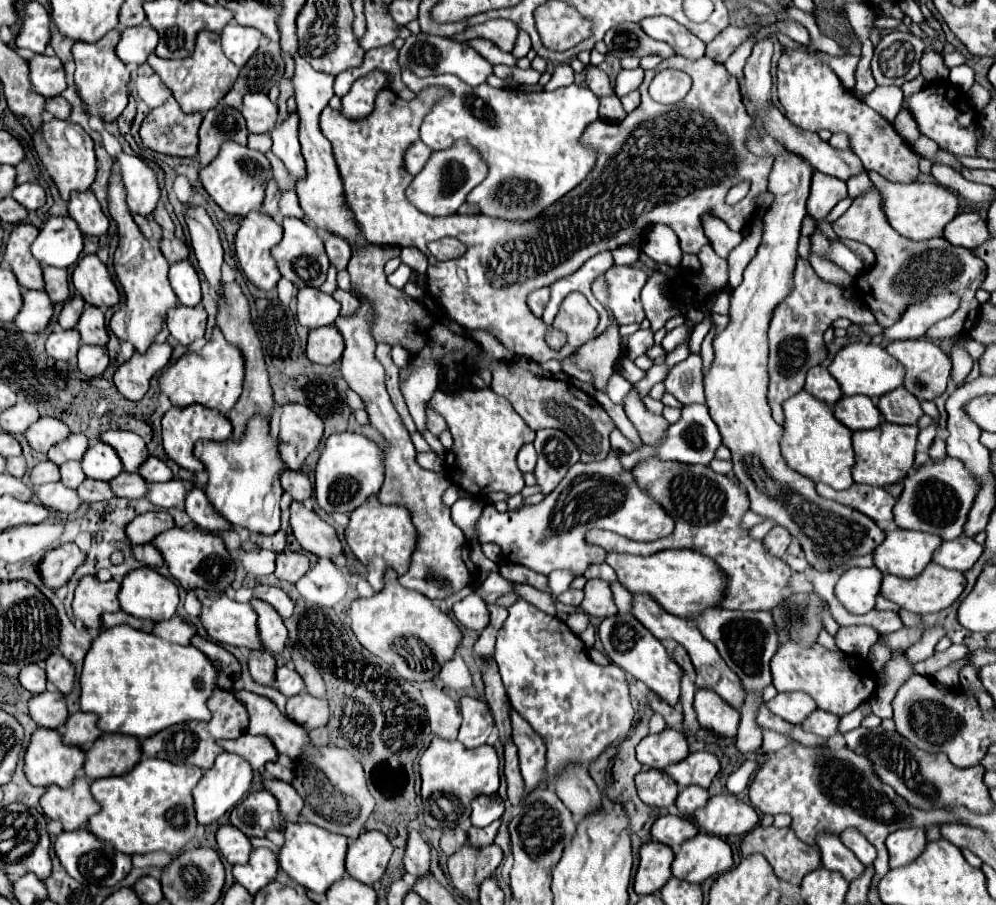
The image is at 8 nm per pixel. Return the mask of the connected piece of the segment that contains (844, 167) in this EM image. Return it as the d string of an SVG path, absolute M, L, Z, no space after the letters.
M772 107L772 111L768 111L768 131L772 131L772 135L776 135L776 139L780 139L780 143L784 143L784 147L800 157L804 157L806 161L810 161L810 165L826 175L834 175L842 181L848 181L850 177L866 171L862 161L852 153L852 151L838 151L834 147L830 147L828 143L820 143L820 137L818 133L810 133L810 131L804 131L800 127L796 127L794 123L790 123L780 111L778 107Z

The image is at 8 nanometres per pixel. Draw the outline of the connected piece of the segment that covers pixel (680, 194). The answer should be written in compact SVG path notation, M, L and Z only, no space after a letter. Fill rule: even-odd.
M674 55L670 59L664 59L656 69L668 69L676 67L692 77L692 89L680 103L674 105L660 105L652 101L648 95L648 87L640 87L642 103L638 109L634 109L624 121L610 123L598 119L584 131L580 137L580 143L586 147L596 149L596 167L588 173L588 179L568 191L564 199L558 199L540 219L532 219L532 223L508 223L506 219L492 219L486 215L448 215L448 217L432 217L424 215L412 203L408 203L406 189L408 183L412 183L412 175L404 167L404 153L406 149L420 137L420 123L424 121L424 115L432 109L432 103L436 99L444 97L444 87L426 87L416 95L412 101L396 99L396 95L390 89L384 89L376 97L374 111L360 121L346 119L340 115L340 111L326 107L320 115L320 131L322 135L332 143L334 157L344 181L344 193L348 207L354 211L356 221L360 223L364 235L372 245L398 245L398 247L418 247L422 253L428 255L428 293L446 309L448 317L460 323L466 329L486 329L496 339L500 339L510 351L516 355L524 355L536 363L548 361L548 359L564 359L572 355L580 345L584 345L590 339L596 339L596 327L598 327L598 313L588 303L588 299L580 293L570 293L554 319L554 327L564 331L568 335L568 343L560 351L552 351L546 341L546 325L542 319L534 317L528 311L526 297L536 291L538 287L546 283L554 283L558 277L566 277L574 273L580 265L584 265L592 255L600 251L614 251L616 247L622 247L622 243L636 243L636 249L642 245L642 233L656 225L668 225L680 239L680 247L684 253L696 255L704 245L708 245L708 239L702 229L702 215L714 213L720 219L726 219L728 227L732 231L742 231L746 223L750 223L750 215L754 213L754 197L758 193L768 191L768 175L772 169L774 159L760 159L758 155L752 155L748 147L744 147L744 135L748 135L748 127L752 127L752 117L748 115L740 85L734 75L726 71L724 65L714 63L708 57L702 57L698 61L684 59L680 55ZM748 179L750 191L748 195L738 201L738 205L728 205L726 193L736 183ZM440 237L456 237L462 243L466 243L468 251L466 255L450 261L438 261L428 253L428 243L436 241Z

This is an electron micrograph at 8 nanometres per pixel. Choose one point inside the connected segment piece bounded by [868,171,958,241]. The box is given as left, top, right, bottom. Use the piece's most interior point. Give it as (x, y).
(918, 211)

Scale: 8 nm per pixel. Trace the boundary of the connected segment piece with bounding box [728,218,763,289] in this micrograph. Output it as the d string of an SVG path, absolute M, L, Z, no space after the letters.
M755 218L750 230L750 237L746 237L736 249L732 249L730 257L728 257L728 267L730 267L730 289L740 285L742 273L748 267L748 263L752 261L752 257L756 255L756 249L761 243L763 233L763 221Z

